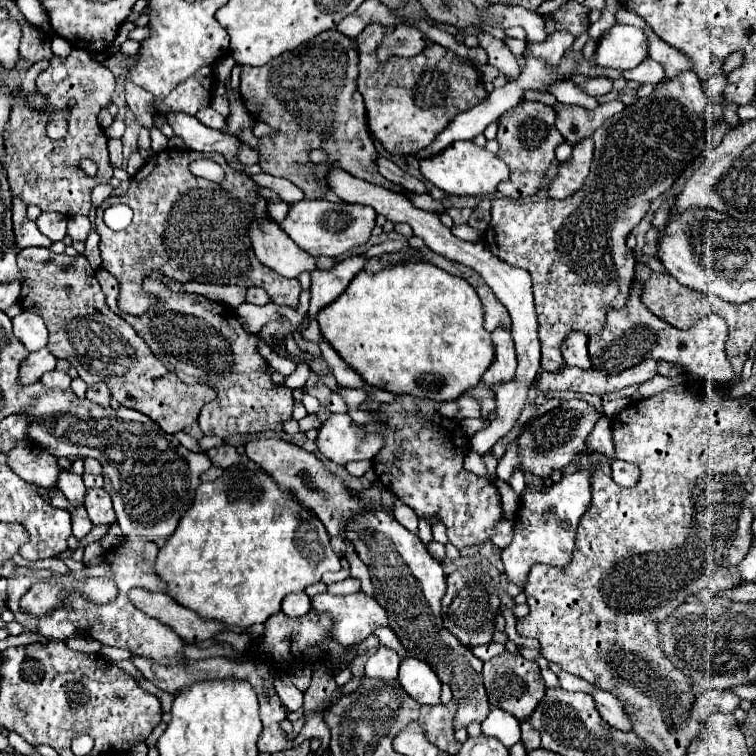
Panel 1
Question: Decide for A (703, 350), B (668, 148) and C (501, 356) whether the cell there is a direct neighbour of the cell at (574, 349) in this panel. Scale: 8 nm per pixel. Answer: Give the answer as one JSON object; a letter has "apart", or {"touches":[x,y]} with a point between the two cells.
{"A":{"touches":[588,354]},"B":{"touches":[565,339]},"C":"apart"}

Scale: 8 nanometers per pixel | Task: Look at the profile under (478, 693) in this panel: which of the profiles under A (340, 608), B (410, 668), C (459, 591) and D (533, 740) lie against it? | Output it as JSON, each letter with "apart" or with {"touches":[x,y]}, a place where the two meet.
{"A":{"touches":[383,608]},"B":{"touches":[427,664]},"C":{"touches":[442,620]},"D":"apart"}

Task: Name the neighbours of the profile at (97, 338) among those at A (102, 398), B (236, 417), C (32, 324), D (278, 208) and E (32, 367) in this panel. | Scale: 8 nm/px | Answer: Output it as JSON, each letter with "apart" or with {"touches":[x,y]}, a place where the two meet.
{"A":{"touches":[105,384]},"B":{"touches":[151,349]},"C":{"touches":[43,322]},"D":"apart","E":{"touches":[51,353]}}

